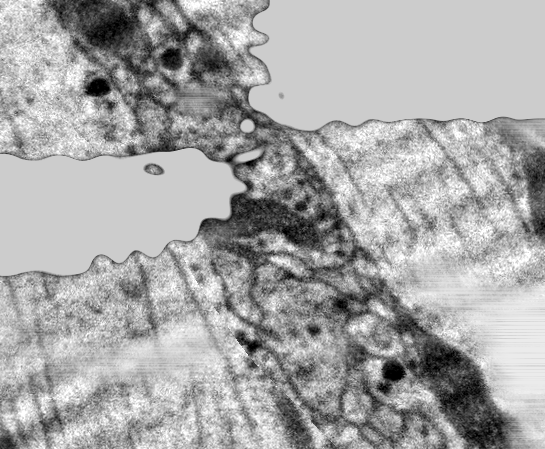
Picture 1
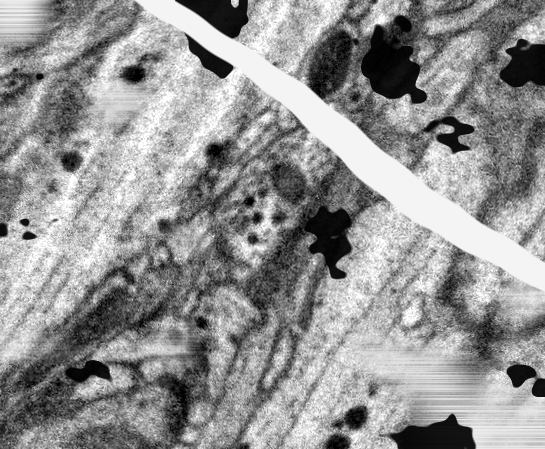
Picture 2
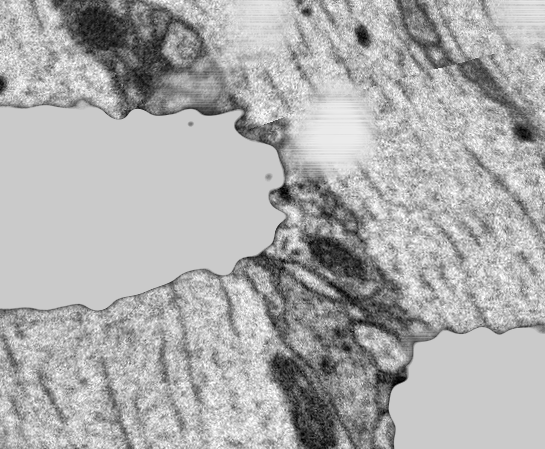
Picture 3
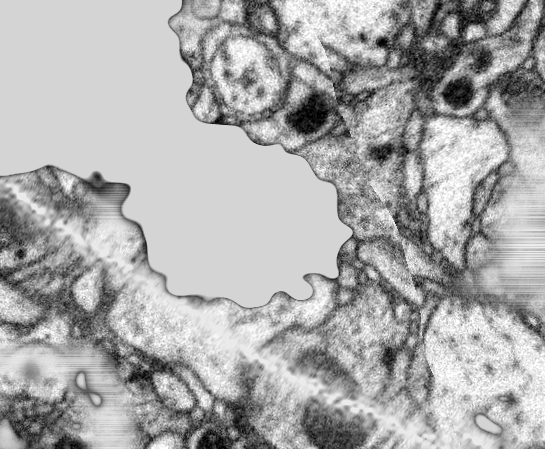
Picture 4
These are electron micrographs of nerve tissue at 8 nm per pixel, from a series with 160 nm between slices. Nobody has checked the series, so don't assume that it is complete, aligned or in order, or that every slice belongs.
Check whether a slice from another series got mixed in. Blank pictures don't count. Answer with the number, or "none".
4

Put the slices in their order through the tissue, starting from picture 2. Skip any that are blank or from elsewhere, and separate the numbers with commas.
2, 1, 3

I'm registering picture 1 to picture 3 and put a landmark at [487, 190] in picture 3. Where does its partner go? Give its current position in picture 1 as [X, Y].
[462, 181]

